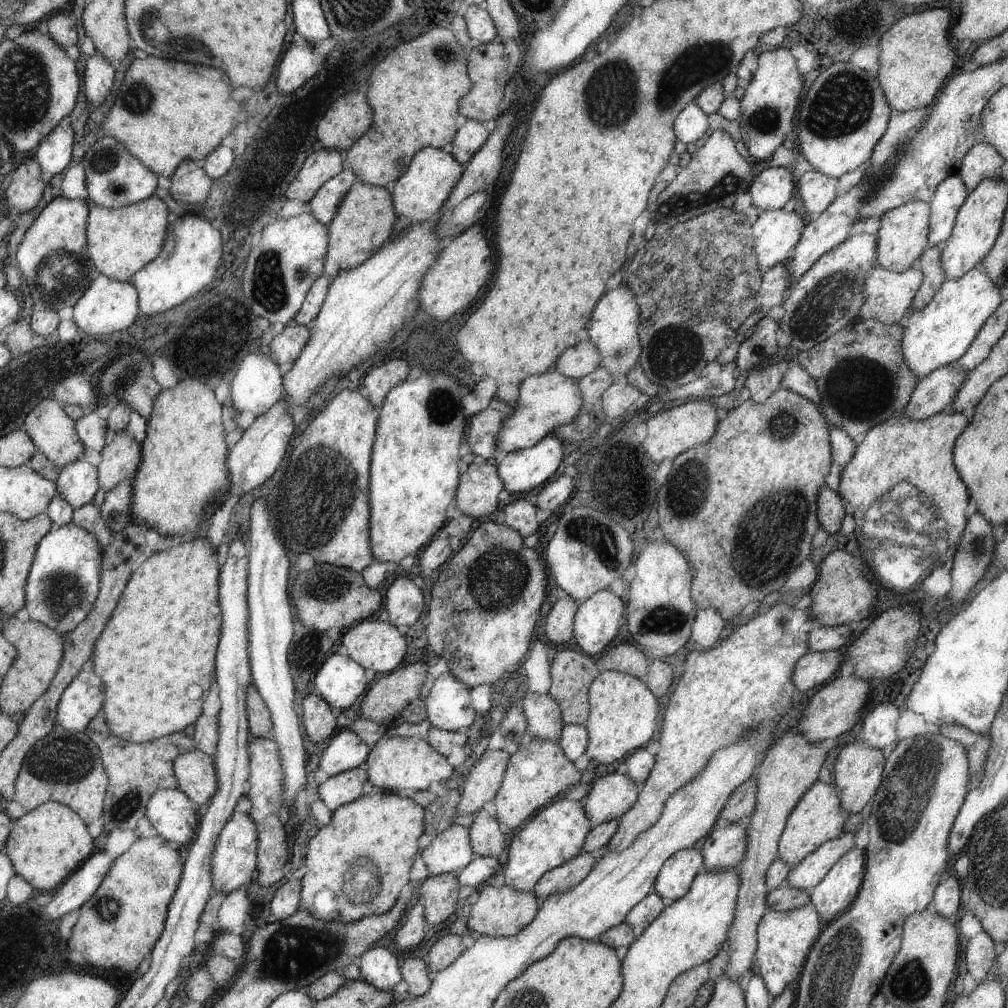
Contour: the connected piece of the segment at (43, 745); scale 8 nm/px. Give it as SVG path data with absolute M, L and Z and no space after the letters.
M60 725L40 738L28 750L15 782L13 800L30 812L48 801L56 801L75 809L88 824L98 820L106 810L104 794L110 786L102 753L95 741L85 734L74 734Z

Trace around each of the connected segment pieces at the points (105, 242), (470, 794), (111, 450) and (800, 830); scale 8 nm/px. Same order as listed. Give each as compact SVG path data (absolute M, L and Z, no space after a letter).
M147 198L122 208L94 205L87 216L87 248L90 260L100 274L129 281L136 272L151 263L163 251L167 240L168 206L160 198Z
M483 748L479 750L478 756L460 788L463 790L460 791L461 798L455 810L457 814L478 812L486 802L490 802L494 794L498 794L510 765L511 755L501 749Z
M126 430L111 433L101 455L102 461L97 466L100 488L107 493L121 480L134 479L142 464L142 444Z
M816 781L812 788L809 788L798 806L791 812L787 820L786 830L779 840L779 859L792 865L798 866L802 860L806 859L812 851L822 847L824 843L838 838L844 828L844 814L840 808L840 794L834 792L832 786L826 786L821 781Z

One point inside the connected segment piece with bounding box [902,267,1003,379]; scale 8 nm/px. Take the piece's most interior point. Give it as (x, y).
(939, 334)

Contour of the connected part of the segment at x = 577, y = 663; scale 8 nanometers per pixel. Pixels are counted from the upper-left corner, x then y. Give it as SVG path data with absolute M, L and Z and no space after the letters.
M570 648L560 650L553 657L550 669L552 684L550 695L562 708L563 721L567 725L584 725L589 715L589 686L600 672L596 668L596 659L588 653L575 652Z

